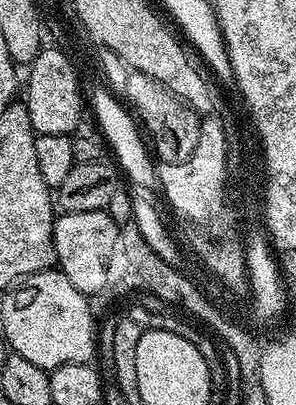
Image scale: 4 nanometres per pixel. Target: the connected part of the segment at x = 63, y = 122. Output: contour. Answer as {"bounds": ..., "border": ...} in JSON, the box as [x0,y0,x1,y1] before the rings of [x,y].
{"bounds":[26,45,86,135],"border":[[[55,45],[45,46],[27,64],[28,99],[26,106],[30,113],[32,130],[37,135],[54,133],[55,135],[72,135],[80,123],[80,114],[86,111],[86,103],[80,100],[80,79],[78,69],[65,63],[64,54]]]}

